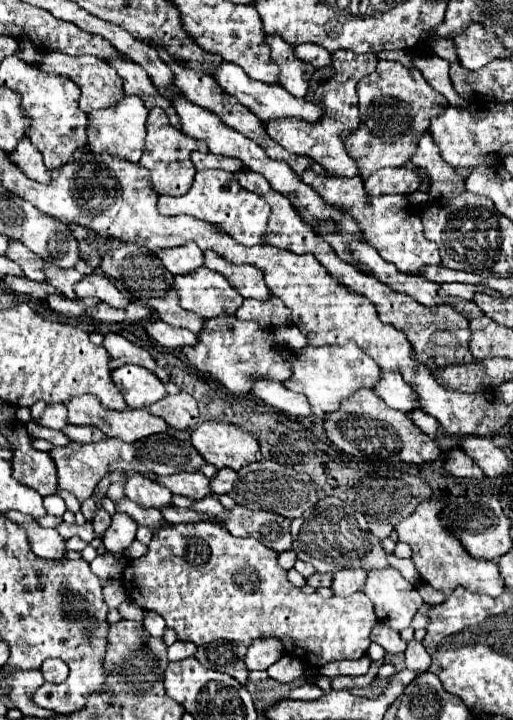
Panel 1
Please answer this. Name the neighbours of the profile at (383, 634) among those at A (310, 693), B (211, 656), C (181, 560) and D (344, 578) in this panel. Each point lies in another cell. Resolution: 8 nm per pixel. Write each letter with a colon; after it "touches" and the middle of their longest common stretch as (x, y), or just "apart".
A: apart
B: apart
C: touches (370, 632)
D: apart

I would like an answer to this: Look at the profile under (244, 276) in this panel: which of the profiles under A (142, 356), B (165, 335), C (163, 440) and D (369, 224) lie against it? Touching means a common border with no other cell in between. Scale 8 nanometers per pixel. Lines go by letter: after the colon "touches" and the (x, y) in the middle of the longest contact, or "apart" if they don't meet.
A: apart
B: apart
C: apart
D: apart

